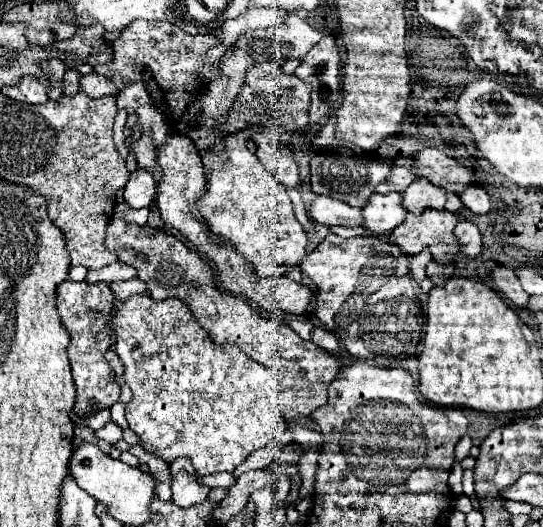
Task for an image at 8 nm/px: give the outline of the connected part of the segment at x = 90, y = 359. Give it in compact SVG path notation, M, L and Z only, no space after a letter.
M65 279L57 285L57 313L61 323L71 333L71 343L67 347L67 355L71 361L71 373L77 389L77 401L73 411L83 417L95 413L99 409L111 407L119 401L119 385L115 383L113 371L103 359L105 351L113 345L113 329L111 315L115 307L115 295L111 293L107 283L87 283L87 281L71 281Z

